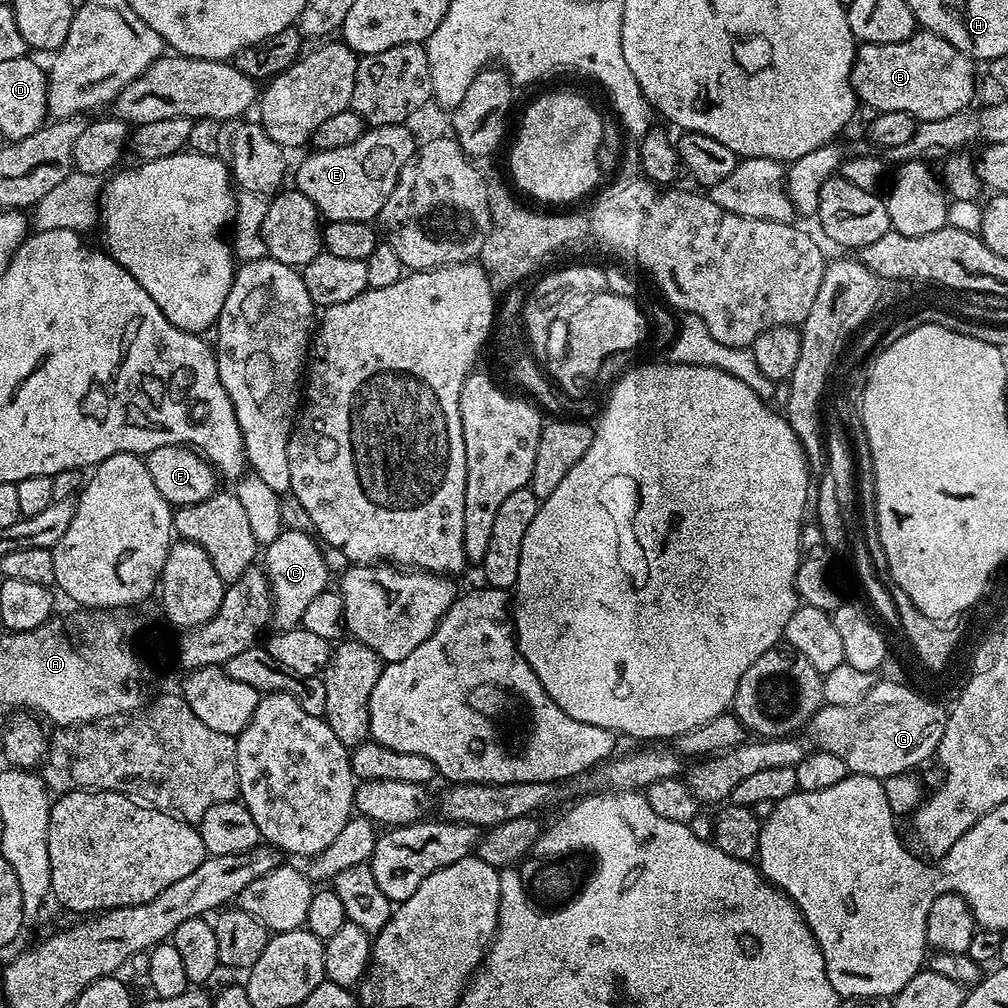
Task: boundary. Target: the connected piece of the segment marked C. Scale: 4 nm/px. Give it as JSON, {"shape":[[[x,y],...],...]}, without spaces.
{"shape":[[[288,528],[280,532],[278,538],[274,538],[274,542],[270,542],[263,549],[262,571],[268,577],[268,584],[272,588],[272,624],[277,629],[297,627],[302,614],[306,614],[308,603],[329,587],[330,573],[325,549],[311,531]]]}

